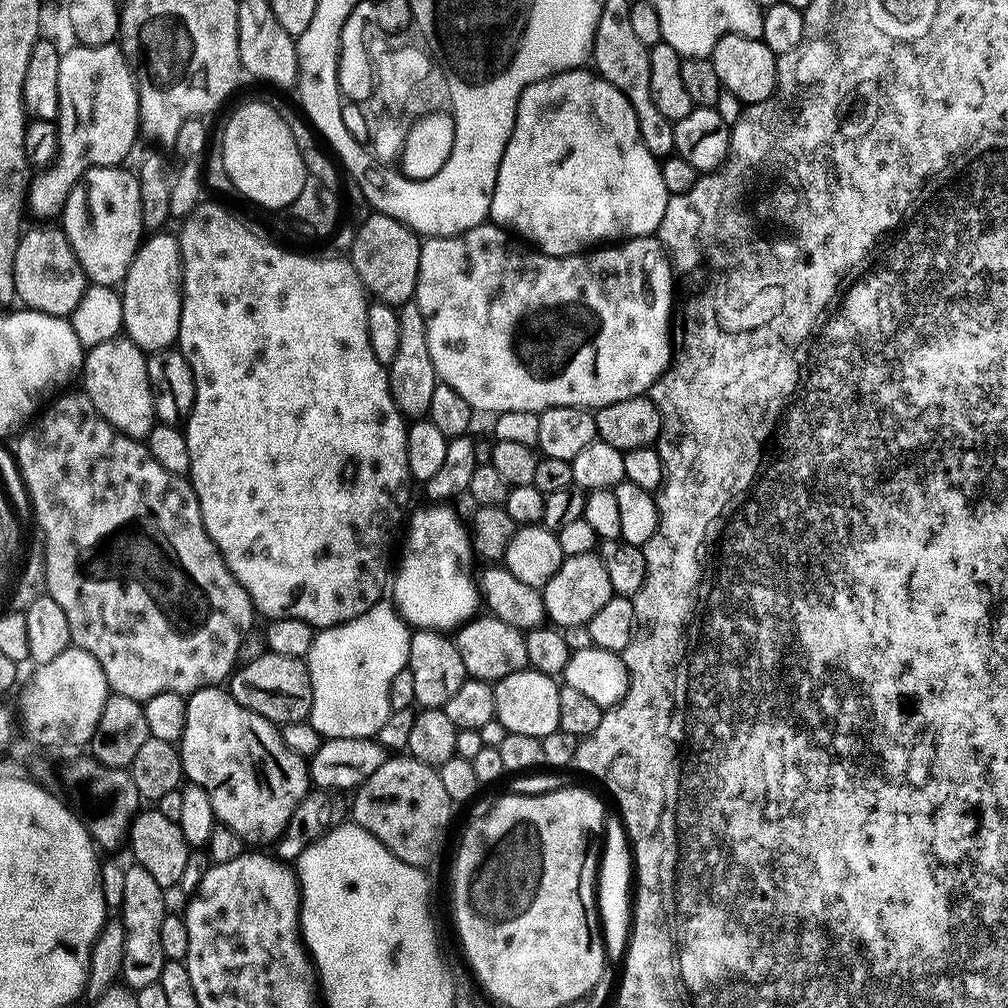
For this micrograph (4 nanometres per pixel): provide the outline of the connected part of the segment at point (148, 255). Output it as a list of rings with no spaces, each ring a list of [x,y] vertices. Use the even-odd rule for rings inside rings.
[[[168,230],[153,231],[134,254],[122,285],[123,335],[145,353],[173,347],[180,338],[183,287],[184,263],[180,257],[179,239],[173,233],[171,236]]]

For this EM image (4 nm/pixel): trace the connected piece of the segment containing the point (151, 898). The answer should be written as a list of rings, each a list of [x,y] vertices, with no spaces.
[[[133,863],[131,867],[124,868],[125,896],[118,909],[124,922],[124,953],[120,974],[127,987],[139,990],[142,986],[157,983],[162,974],[165,958],[162,954],[160,930],[162,918],[166,915],[166,908],[164,908],[166,892],[158,886],[158,882],[154,882],[153,876],[146,870],[142,870],[140,864]]]

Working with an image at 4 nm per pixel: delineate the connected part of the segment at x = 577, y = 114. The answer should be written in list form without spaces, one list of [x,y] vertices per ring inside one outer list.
[[[587,67],[572,68],[569,72],[559,72],[550,78],[542,78],[522,90],[514,130],[506,142],[506,150],[502,154],[502,162],[498,166],[498,178],[492,195],[490,216],[497,225],[503,226],[509,233],[515,234],[521,241],[527,242],[531,247],[548,256],[575,256],[593,246],[603,245],[605,242],[620,242],[625,238],[652,236],[660,227],[669,195],[670,193],[666,190],[666,182],[662,182],[660,160],[652,156],[650,150],[646,150],[646,142],[642,142],[634,106],[630,106],[627,98],[614,86],[610,86],[610,82],[603,80],[595,71],[589,70]]]

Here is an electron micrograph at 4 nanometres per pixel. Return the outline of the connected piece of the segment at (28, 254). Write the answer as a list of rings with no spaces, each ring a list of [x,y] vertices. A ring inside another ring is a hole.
[[[36,222],[33,226],[25,227],[20,233],[20,241],[18,248],[14,254],[13,274],[14,286],[16,287],[16,300],[19,301],[25,309],[33,312],[41,312],[42,314],[50,314],[51,316],[71,317],[74,306],[78,306],[78,302],[82,302],[82,294],[90,283],[87,276],[84,275],[82,266],[78,262],[78,258],[74,254],[74,250],[70,246],[68,236],[64,233],[63,227],[54,225],[52,222]]]

